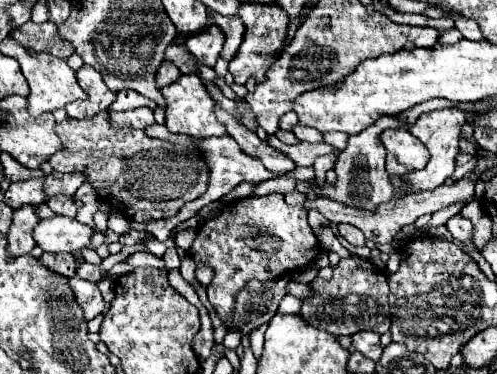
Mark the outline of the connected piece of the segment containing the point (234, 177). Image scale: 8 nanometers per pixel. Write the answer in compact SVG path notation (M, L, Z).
M152 124L152 126L148 126L144 132L146 132L150 138L158 138L158 140L164 140L164 142L170 142L170 144L182 144L182 146L190 146L190 144L192 144L192 146L196 146L196 148L202 152L202 160L208 164L208 170L210 170L210 172L208 172L208 178L210 178L210 180L208 180L208 190L206 190L206 194L204 194L202 198L198 198L198 200L188 202L178 216L168 218L168 220L162 220L162 222L150 222L150 224L140 224L131 221L131 229L152 232L152 234L156 236L156 240L160 240L160 242L166 242L166 240L168 240L168 234L170 234L180 222L184 222L184 220L196 216L202 206L206 206L206 204L210 204L210 202L214 202L214 200L220 200L220 198L222 198L224 194L228 194L236 184L240 184L240 182L244 182L244 180L246 180L246 182L262 182L262 180L274 178L274 174L270 174L260 162L256 162L256 158L248 158L248 156L240 150L240 146L236 144L236 140L230 138L230 136L224 136L224 138L206 138L206 140L204 140L204 138L190 138L190 136L186 136L186 134L170 134L164 124Z

